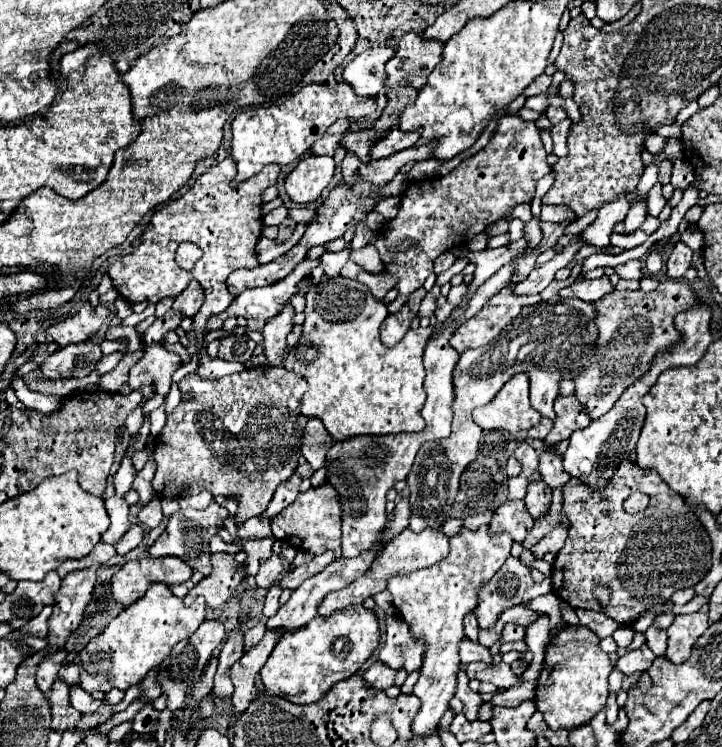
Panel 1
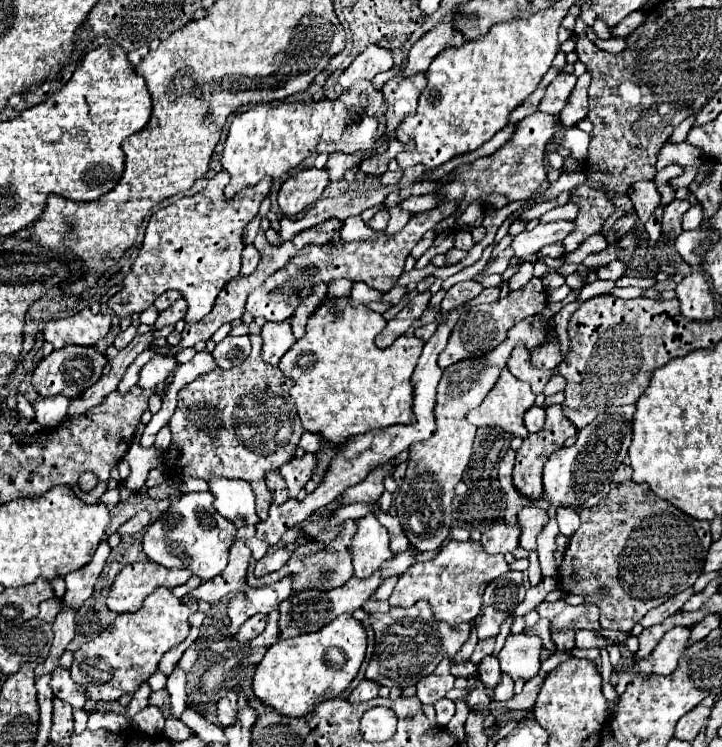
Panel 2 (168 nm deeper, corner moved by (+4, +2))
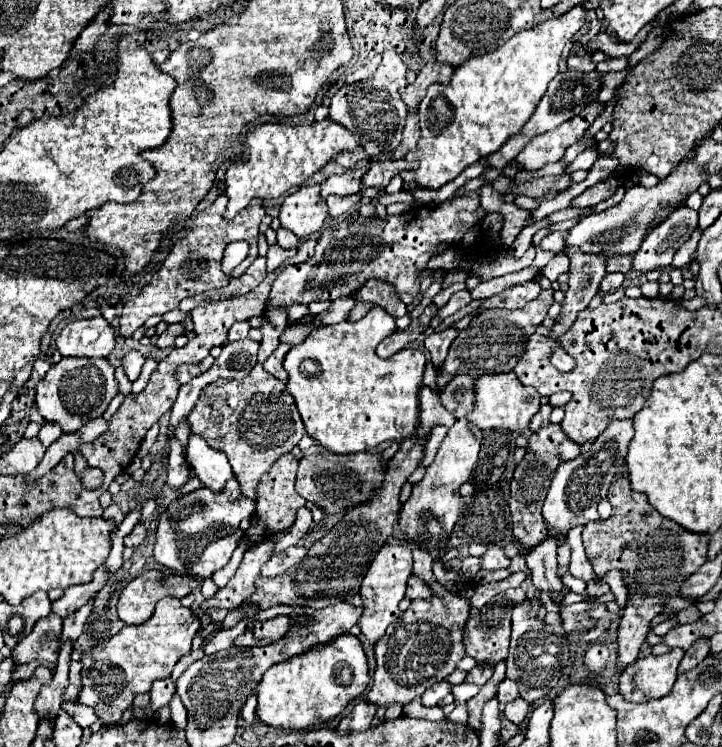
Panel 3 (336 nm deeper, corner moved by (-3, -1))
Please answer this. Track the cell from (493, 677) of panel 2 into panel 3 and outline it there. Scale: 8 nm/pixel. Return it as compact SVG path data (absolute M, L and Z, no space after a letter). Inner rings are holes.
M503 680L499 686L497 686L497 700L501 704L507 704L507 702L513 702L515 698L519 696L519 690L517 690L517 684L513 680Z

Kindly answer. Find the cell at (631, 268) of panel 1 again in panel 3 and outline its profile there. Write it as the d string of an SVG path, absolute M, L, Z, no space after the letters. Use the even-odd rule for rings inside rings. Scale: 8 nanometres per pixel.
M607 274L605 278L603 278L603 284L601 284L601 292L613 292L613 290L617 290L617 288L621 288L621 284L623 284L623 280L625 280L625 276L623 274Z

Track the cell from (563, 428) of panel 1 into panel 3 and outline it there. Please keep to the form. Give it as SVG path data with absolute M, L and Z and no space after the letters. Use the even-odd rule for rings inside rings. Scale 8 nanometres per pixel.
M549 424L545 428L539 428L537 432L533 432L529 436L529 444L527 444L527 452L523 456L523 460L515 466L515 474L511 480L511 494L509 494L509 510L511 510L511 524L513 524L513 536L517 542L521 542L523 548L535 548L537 544L543 542L543 536L547 536L547 530L543 528L543 516L541 516L541 508L543 508L543 500L547 496L551 478L557 470L559 464L573 460L581 454L581 448L573 444L573 440L569 440L565 436L565 432L561 430L559 424Z

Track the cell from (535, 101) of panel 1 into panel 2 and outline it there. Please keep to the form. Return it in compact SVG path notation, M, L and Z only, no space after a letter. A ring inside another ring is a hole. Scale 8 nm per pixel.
M564 71L558 73L556 79L548 85L538 109L544 113L560 113L576 85L576 79L578 77L574 73L564 73Z

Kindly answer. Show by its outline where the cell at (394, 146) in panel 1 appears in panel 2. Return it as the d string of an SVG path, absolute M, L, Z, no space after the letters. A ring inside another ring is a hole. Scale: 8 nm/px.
M392 139L392 143L388 145L388 149L382 153L382 155L376 155L376 157L370 157L370 159L364 159L360 163L360 171L362 173L372 173L372 175L382 175L388 171L388 163L400 153L404 151L406 145L400 143L398 139Z

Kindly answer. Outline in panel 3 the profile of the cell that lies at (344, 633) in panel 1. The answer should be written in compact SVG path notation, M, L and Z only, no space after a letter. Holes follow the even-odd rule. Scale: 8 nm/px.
M351 634L339 636L339 640L327 644L327 648L315 648L315 652L307 652L307 656L295 656L295 660L267 670L255 690L255 714L263 724L273 728L307 730L309 726L337 718L351 700L365 692L367 684L369 670L363 644Z

